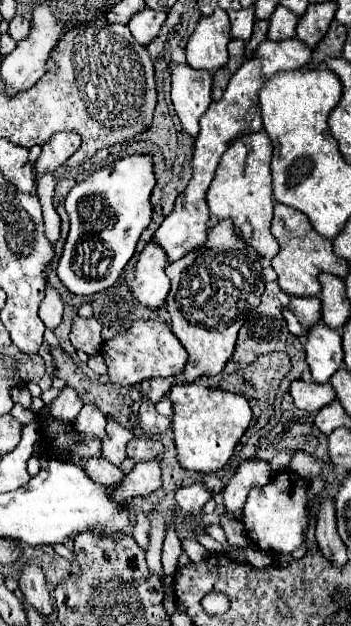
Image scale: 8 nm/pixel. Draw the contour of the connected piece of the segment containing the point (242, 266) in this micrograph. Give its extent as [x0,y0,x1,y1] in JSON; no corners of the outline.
[150,219,264,401]

